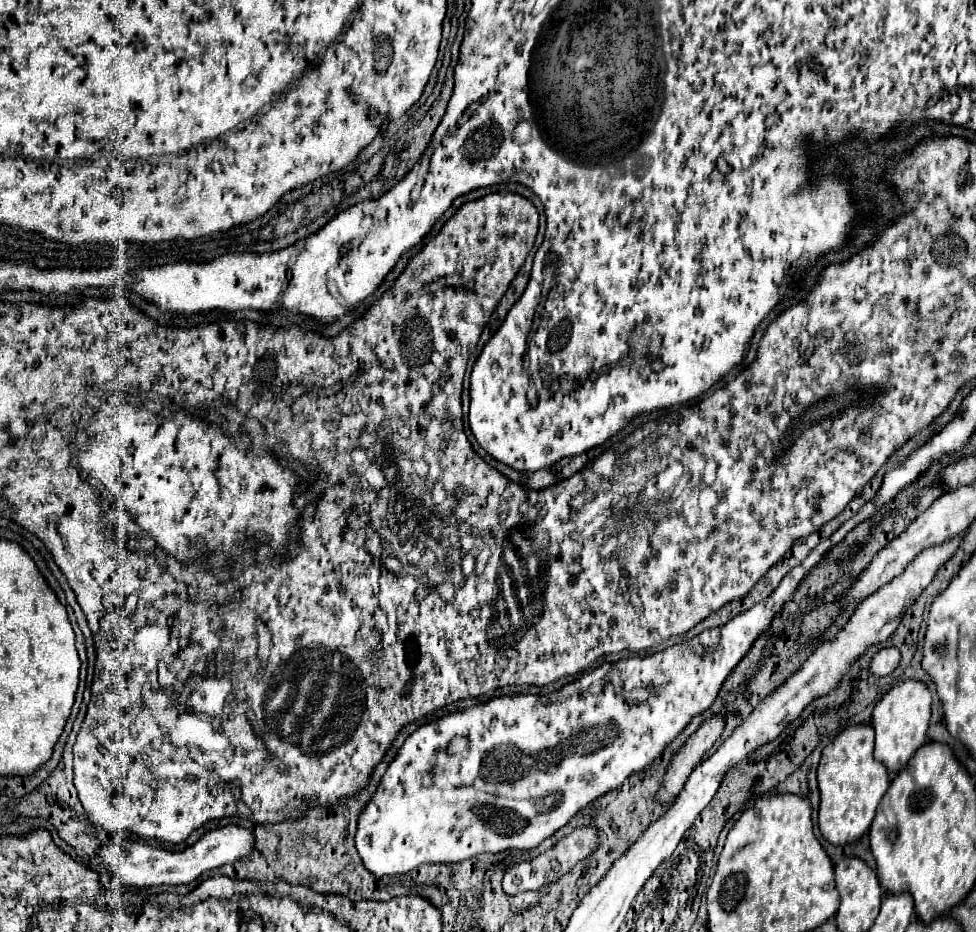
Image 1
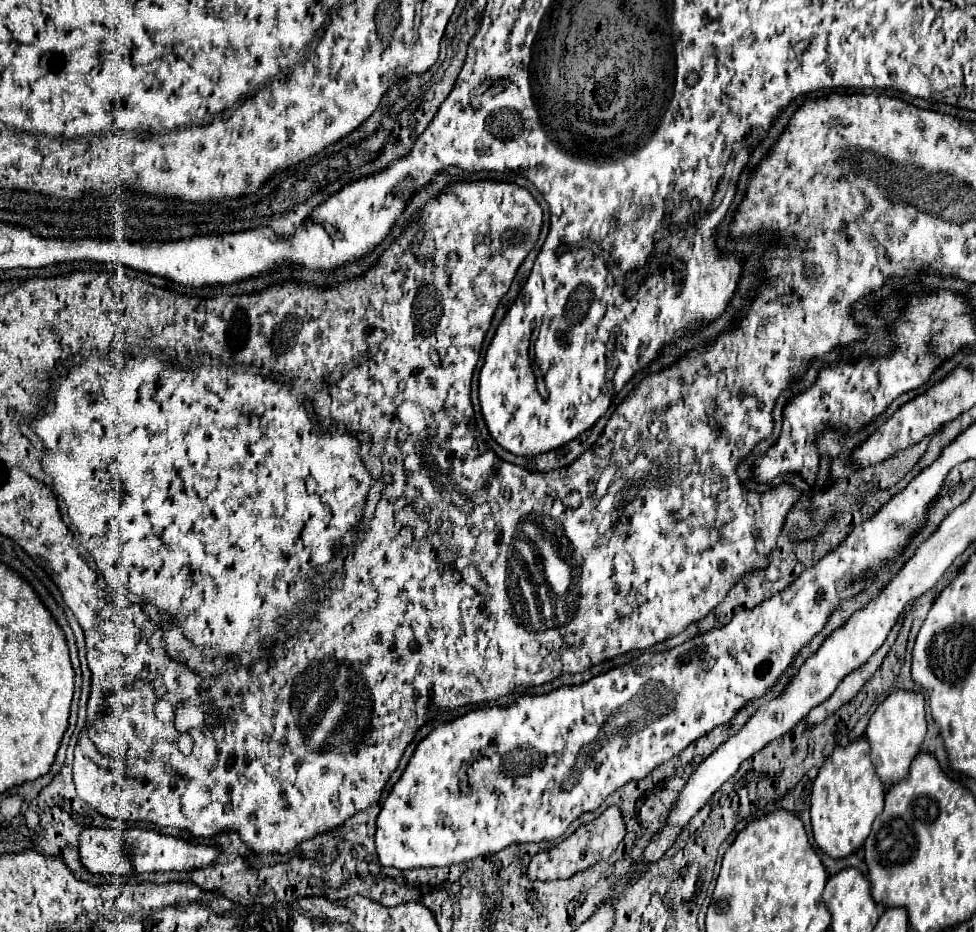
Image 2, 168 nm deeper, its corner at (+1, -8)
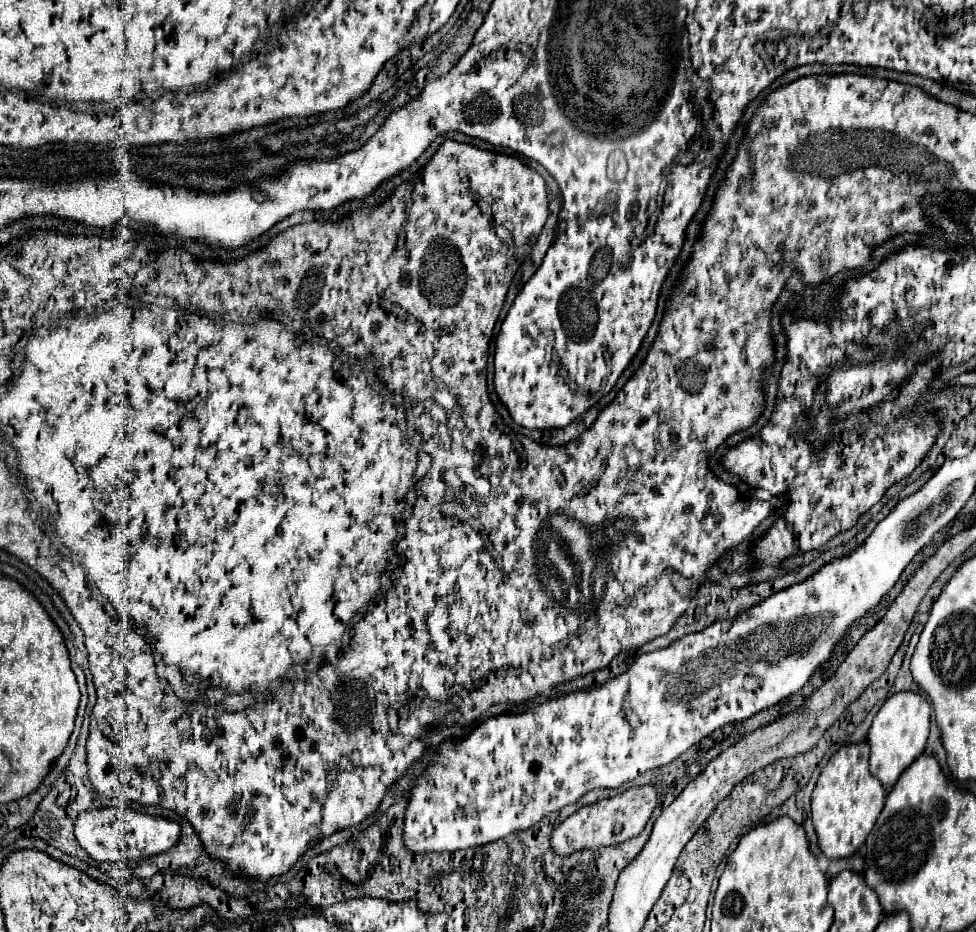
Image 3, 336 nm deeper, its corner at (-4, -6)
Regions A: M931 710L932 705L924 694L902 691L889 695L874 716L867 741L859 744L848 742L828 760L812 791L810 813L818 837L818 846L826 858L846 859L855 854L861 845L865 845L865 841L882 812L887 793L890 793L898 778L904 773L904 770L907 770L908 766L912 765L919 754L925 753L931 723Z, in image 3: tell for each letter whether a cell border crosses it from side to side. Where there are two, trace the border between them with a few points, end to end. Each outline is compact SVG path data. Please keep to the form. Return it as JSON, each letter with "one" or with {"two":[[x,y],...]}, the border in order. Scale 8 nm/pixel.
{"A":{"two":[[867,740],[869,746],[868,769],[879,780],[886,793]]}}

